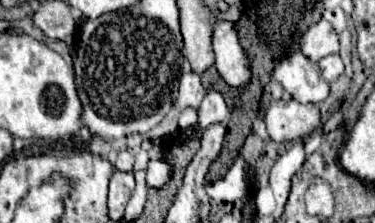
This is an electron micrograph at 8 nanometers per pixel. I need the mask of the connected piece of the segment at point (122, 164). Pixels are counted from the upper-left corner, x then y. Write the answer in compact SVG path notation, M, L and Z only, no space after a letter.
M122 150L116 158L116 170L122 170L122 172L132 172L132 166L134 166L134 156L126 150Z

